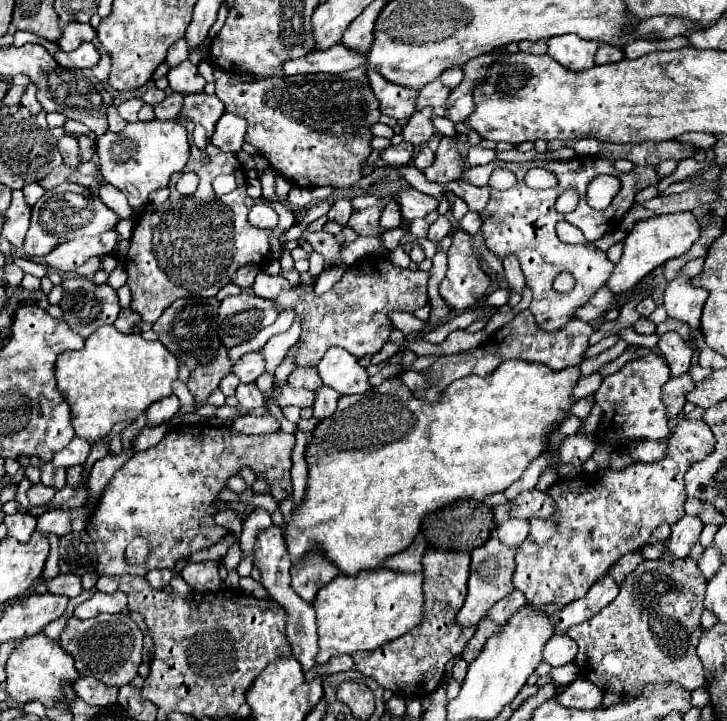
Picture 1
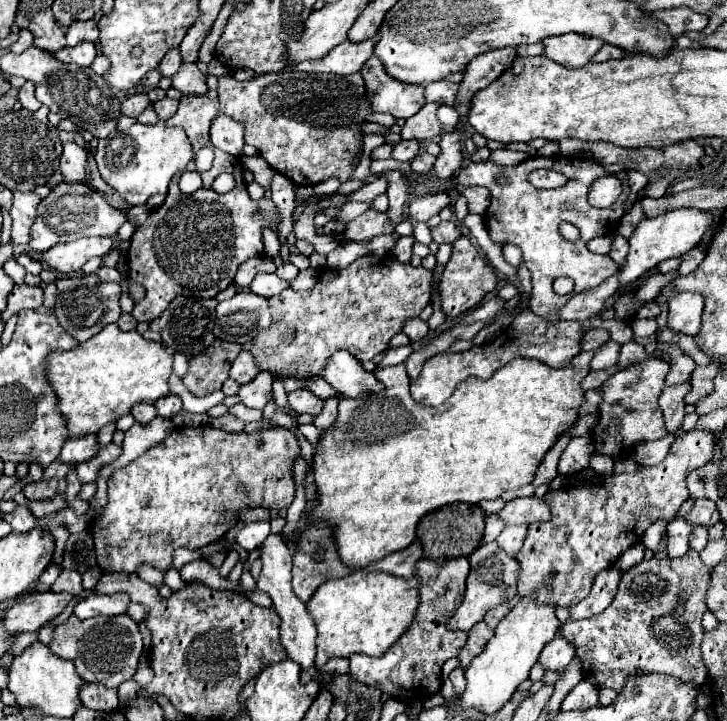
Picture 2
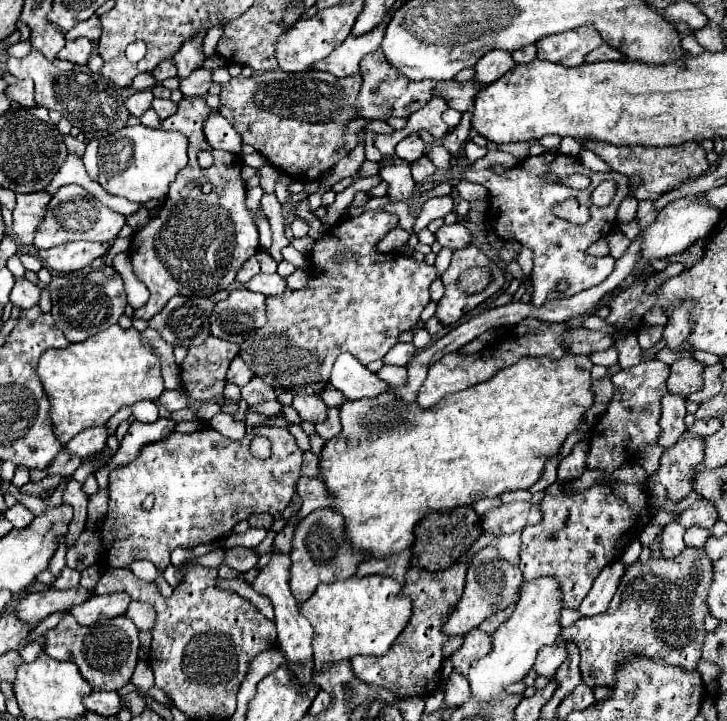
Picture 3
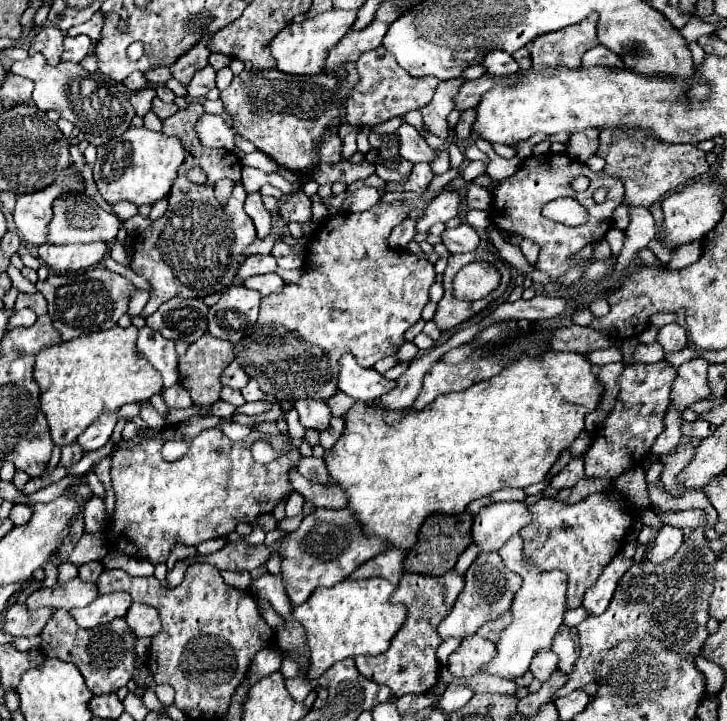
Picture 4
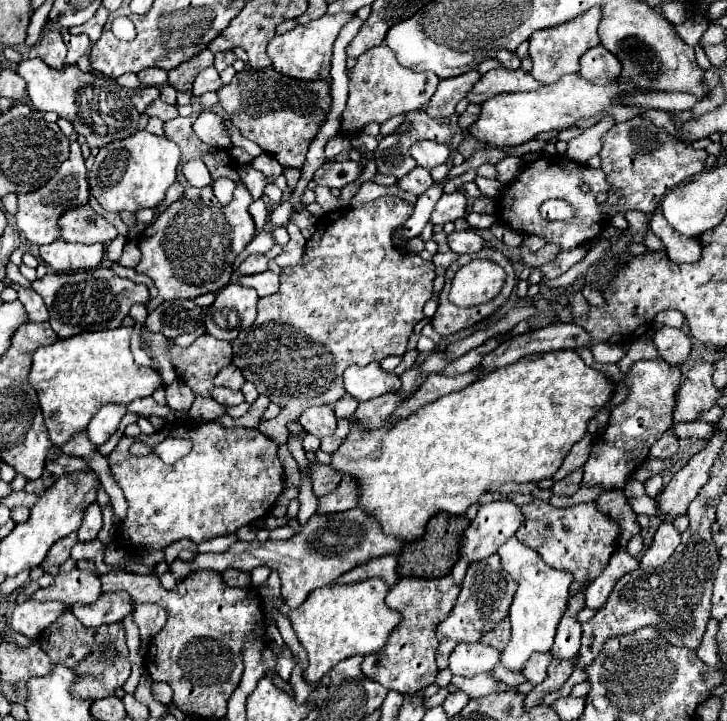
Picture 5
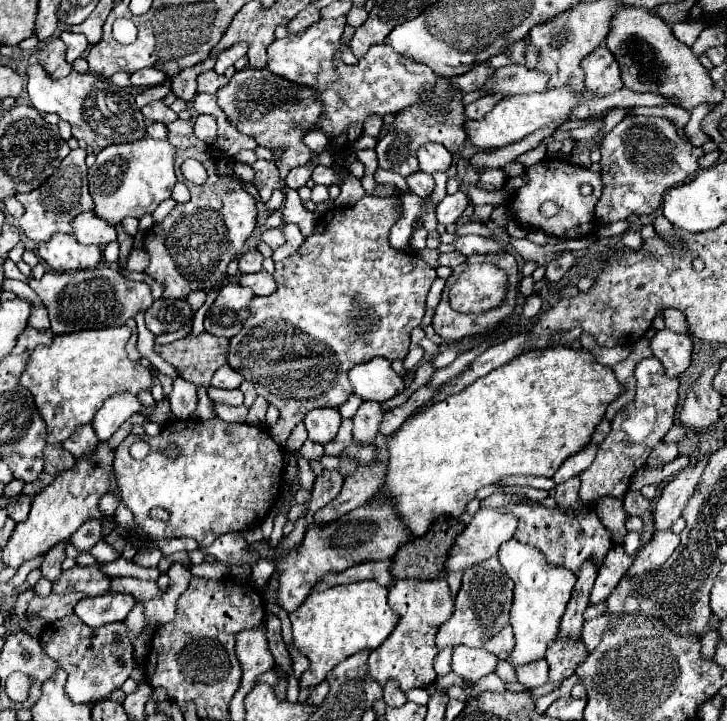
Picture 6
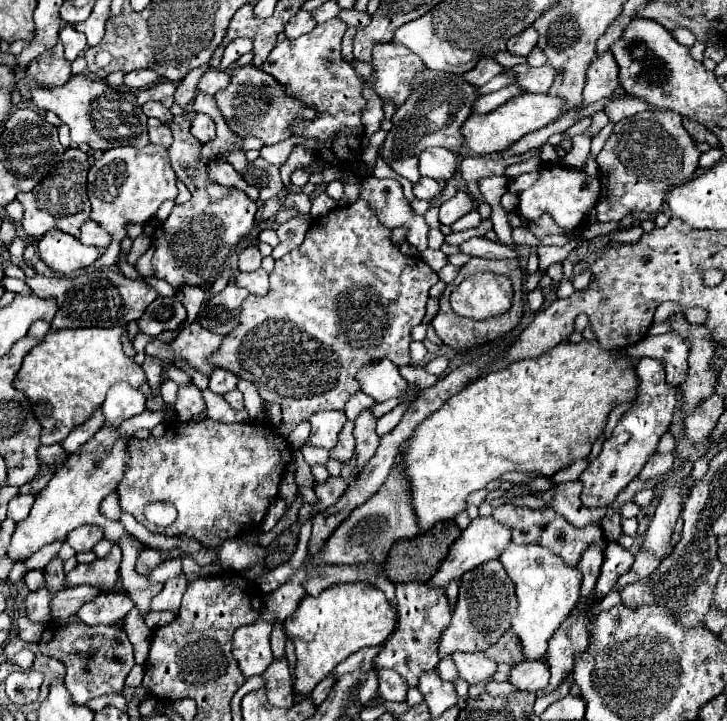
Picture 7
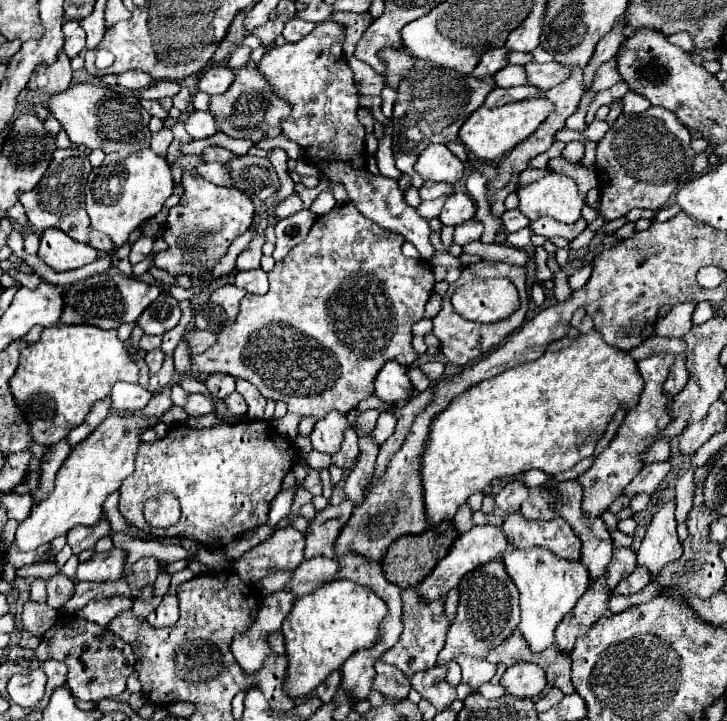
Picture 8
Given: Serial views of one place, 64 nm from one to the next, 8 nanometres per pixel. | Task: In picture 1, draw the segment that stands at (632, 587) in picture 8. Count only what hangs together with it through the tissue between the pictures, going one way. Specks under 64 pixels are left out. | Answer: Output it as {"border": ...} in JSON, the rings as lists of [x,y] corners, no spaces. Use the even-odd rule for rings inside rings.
{"border":[[[688,514],[680,522],[676,522],[668,540],[670,552],[678,558],[686,558],[690,554],[690,548],[698,542],[702,526],[704,524],[698,516],[688,516]]]}

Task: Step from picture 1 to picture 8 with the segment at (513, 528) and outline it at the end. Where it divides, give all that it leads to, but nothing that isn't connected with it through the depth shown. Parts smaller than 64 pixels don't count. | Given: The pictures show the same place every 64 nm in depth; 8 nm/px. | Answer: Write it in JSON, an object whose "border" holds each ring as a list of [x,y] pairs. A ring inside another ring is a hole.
{"border":[[[532,548],[528,552],[514,550],[504,556],[504,566],[520,592],[522,620],[518,624],[518,630],[532,652],[542,652],[550,648],[550,642],[554,642],[554,630],[558,622],[588,590],[588,572],[580,562],[566,562],[546,548]]]}

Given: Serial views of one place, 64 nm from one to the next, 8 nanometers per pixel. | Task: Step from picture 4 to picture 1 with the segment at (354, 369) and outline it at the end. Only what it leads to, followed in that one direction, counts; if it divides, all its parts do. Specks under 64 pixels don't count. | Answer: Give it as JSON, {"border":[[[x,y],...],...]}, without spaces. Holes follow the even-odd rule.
{"border":[[[328,348],[316,370],[320,380],[326,386],[334,386],[340,394],[364,394],[370,390],[366,368],[360,366],[354,354],[342,348]]]}

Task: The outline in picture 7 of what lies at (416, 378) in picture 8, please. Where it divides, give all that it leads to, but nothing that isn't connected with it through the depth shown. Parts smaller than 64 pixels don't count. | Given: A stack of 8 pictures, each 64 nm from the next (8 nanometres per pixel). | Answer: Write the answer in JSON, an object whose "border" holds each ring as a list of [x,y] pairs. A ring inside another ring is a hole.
{"border":[[[402,366],[400,368],[400,374],[408,380],[408,382],[414,382],[418,388],[430,388],[430,386],[434,386],[438,380],[442,380],[442,378],[446,378],[446,372],[444,374],[428,374],[424,368],[420,368],[420,366]]]}

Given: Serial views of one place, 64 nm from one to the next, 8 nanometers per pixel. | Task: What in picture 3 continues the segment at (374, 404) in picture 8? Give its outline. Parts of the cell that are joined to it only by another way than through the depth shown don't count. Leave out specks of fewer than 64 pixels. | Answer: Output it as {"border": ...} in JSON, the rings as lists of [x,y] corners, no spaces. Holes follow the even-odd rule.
{"border":[[[326,386],[326,388],[322,388],[320,390],[320,394],[318,394],[328,406],[340,406],[346,398],[344,398],[344,394],[342,392],[338,392],[336,388],[332,388],[332,386]]]}

